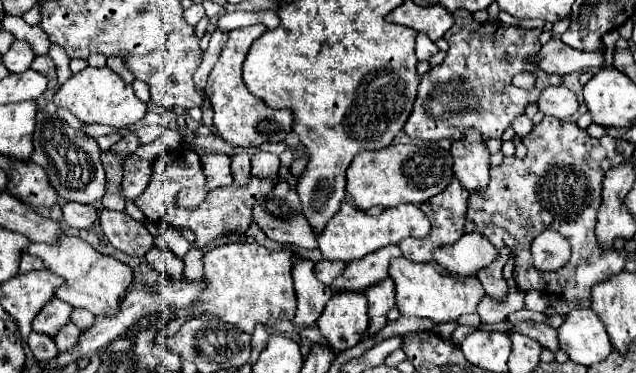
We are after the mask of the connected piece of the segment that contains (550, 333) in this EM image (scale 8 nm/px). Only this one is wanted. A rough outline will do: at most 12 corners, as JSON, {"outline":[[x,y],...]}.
{"outline":[[527,321],[513,331],[525,333],[557,353],[557,331],[547,323]]}

